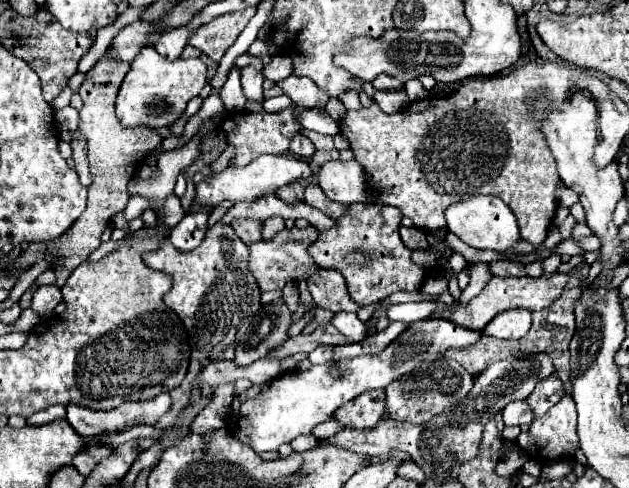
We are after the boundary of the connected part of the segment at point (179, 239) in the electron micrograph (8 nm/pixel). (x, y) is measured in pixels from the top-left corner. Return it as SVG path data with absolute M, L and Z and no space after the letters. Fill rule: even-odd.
M195 211L195 213L187 213L183 217L183 221L171 229L171 243L179 249L179 251L191 251L195 247L199 247L199 243L205 237L207 231L207 219L209 219L209 211Z

